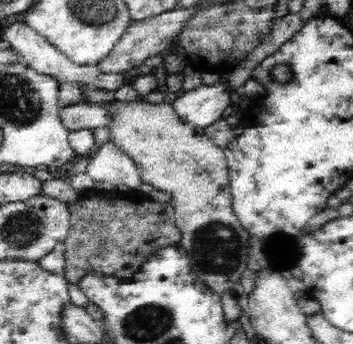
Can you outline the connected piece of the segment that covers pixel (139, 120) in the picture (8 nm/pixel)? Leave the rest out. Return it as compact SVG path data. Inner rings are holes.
M115 99L105 104L105 108L108 108L112 144L134 161L142 182L152 185L155 190L168 192L172 197L175 224L181 231L181 242L178 246L188 254L192 271L208 289L219 295L232 291L234 284L244 277L244 272L248 269L251 235L241 227L236 214L233 214L224 149L214 145L214 141L204 133L203 128L184 123L170 103L150 103L143 99L120 102Z

